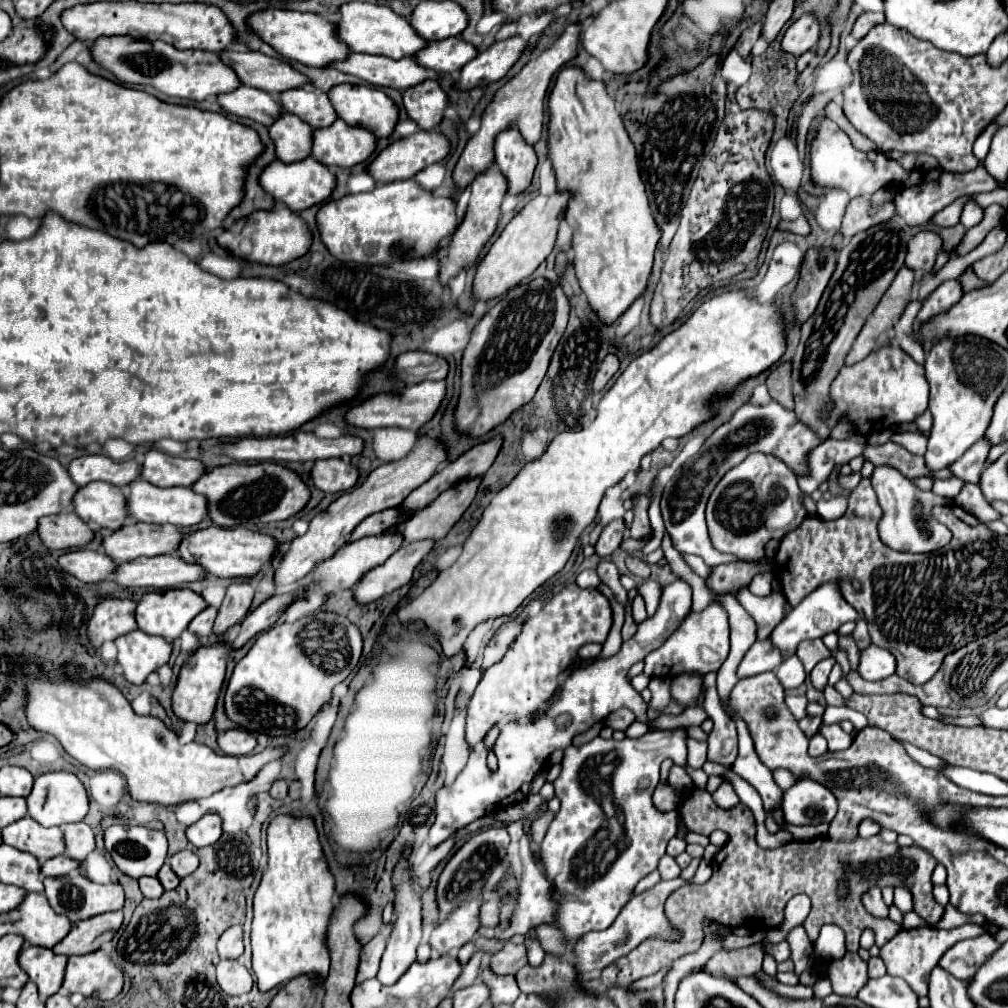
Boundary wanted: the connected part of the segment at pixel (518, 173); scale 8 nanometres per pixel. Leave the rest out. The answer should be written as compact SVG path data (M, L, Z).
M505 128L495 138L495 162L509 182L509 194L519 194L531 184L537 154L517 128Z

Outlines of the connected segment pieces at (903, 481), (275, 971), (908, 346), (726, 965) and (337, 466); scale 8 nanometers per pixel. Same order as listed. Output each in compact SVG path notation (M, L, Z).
M891 466L875 468L871 482L883 510L877 530L881 540L889 548L899 552L933 552L943 548L951 540L951 530L933 518L933 508L941 504L941 498L937 494L919 490L909 478L905 478L899 470L893 470Z
M277 816L267 828L269 866L253 898L253 924L251 924L251 950L253 950L253 972L257 976L257 988L267 992L275 986L283 986L297 976L309 976L313 980L325 980L329 972L329 950L327 950L327 926L333 914L333 892L335 880L327 868L319 836L313 818L307 816Z
M923 300L910 301L894 326L894 342L919 364L925 362L925 354L923 348L914 339L913 324L922 303Z
M755 944L741 950L719 952L709 958L705 968L717 978L737 978L757 974L757 970L761 970L761 964L763 964L763 950L761 944Z
M341 458L317 460L311 470L311 480L321 492L343 492L357 484L359 468Z

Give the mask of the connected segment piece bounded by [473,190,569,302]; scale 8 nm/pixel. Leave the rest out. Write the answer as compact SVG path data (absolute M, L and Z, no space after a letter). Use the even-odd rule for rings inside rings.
M553 192L551 196L535 196L525 204L523 210L517 212L517 216L505 226L497 242L491 246L487 256L477 268L475 274L475 284L473 284L473 294L477 300L493 300L509 288L517 286L523 278L529 278L537 266L551 254L557 238L559 224L563 220L563 212L569 202L569 192Z

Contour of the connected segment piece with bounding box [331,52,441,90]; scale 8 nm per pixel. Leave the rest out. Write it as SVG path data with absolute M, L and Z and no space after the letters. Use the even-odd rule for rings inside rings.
M351 52L345 62L337 62L331 66L337 70L345 70L345 74L353 74L369 84L389 86L389 88L399 88L399 90L407 90L431 78L441 80L439 72L417 66L415 58L403 58L395 62L391 58Z

